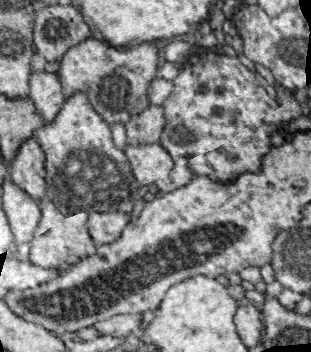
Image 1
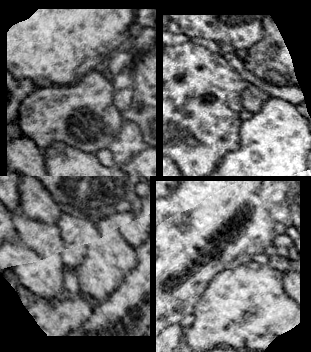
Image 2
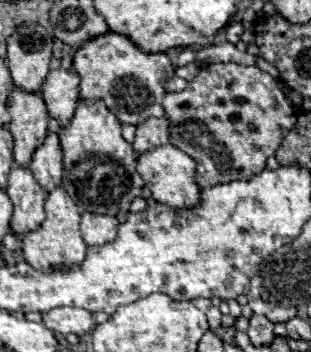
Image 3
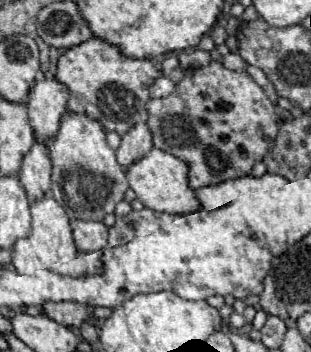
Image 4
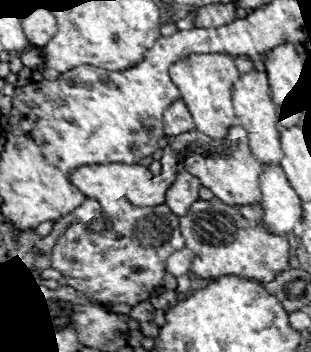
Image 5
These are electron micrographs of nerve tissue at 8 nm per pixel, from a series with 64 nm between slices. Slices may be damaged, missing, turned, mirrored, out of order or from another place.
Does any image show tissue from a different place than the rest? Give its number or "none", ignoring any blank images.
none

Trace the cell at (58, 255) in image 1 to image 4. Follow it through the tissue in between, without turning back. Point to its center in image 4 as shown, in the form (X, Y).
(48, 255)

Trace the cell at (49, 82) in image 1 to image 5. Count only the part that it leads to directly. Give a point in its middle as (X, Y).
(283, 210)

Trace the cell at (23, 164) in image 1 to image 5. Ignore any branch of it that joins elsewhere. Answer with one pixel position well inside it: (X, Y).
(263, 137)

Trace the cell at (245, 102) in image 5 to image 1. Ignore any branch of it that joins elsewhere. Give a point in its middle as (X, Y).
(24, 214)

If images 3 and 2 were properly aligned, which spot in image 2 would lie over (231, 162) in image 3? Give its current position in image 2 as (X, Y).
(209, 136)

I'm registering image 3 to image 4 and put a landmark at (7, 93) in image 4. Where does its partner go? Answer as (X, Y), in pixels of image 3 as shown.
(20, 90)

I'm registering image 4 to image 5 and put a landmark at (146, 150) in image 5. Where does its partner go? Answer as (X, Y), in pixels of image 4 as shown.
(130, 216)

